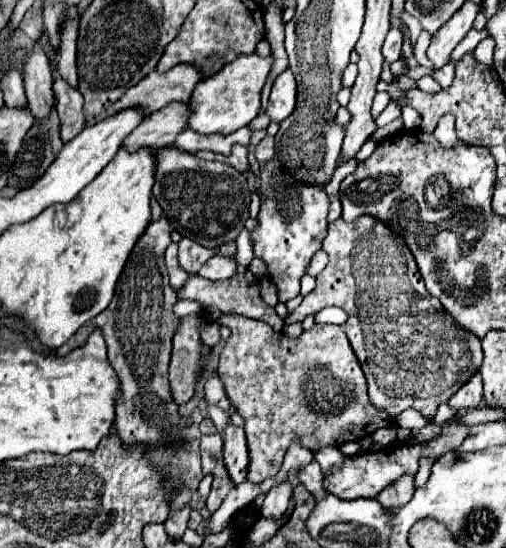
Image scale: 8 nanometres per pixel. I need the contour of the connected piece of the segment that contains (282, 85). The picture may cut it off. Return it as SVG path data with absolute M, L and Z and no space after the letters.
M285 69L273 83L271 89L271 97L269 97L269 105L267 105L267 115L271 117L271 121L283 121L287 119L293 109L295 109L295 99L297 99L297 83L295 83L295 75L291 73L291 69Z

